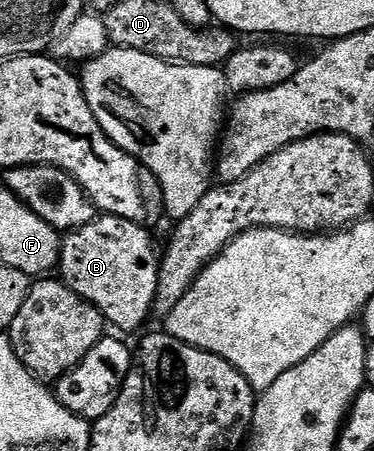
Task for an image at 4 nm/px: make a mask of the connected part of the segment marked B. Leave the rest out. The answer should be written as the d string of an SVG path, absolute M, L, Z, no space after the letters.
M101 215L82 229L66 232L61 247L61 264L59 266L60 280L68 285L85 301L90 301L95 308L105 316L106 322L113 325L122 334L133 333L136 329L146 328L145 320L153 313L153 304L157 301L157 288L159 287L159 271L161 270L161 257L157 245L148 228L136 225L122 217Z

